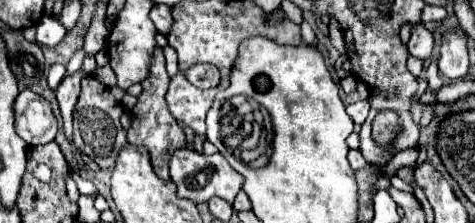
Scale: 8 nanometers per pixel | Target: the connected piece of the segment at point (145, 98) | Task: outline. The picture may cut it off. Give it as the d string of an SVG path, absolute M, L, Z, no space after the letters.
M157 48L157 54L153 58L153 70L149 72L147 82L141 82L143 92L137 96L137 104L131 110L131 126L127 130L127 140L131 144L143 144L145 148L149 148L151 154L151 164L155 168L155 174L161 180L169 180L169 158L181 150L187 148L187 138L183 128L179 126L179 122L171 116L167 102L165 102L165 92L169 86L169 74L165 70L165 58L163 58L163 50Z

